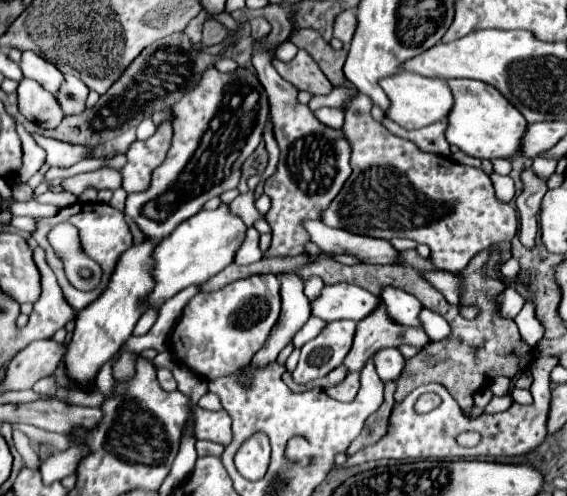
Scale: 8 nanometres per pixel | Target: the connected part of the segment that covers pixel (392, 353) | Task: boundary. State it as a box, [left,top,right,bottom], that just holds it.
[375,349,405,381]

